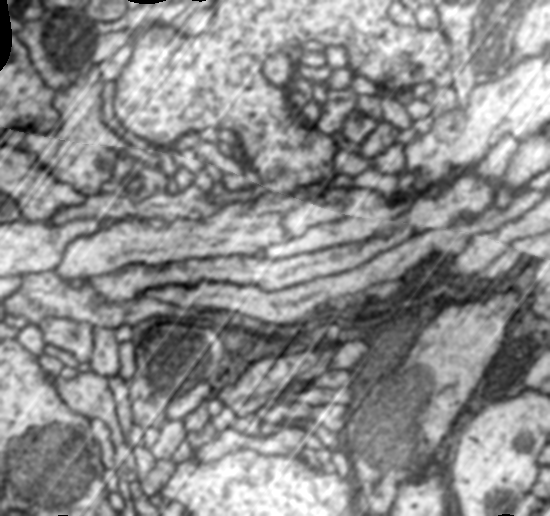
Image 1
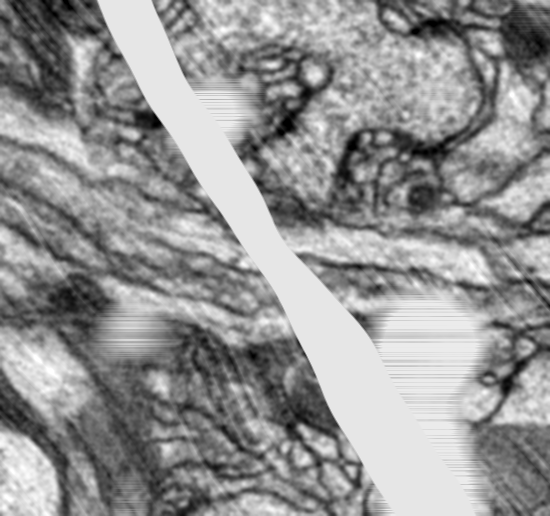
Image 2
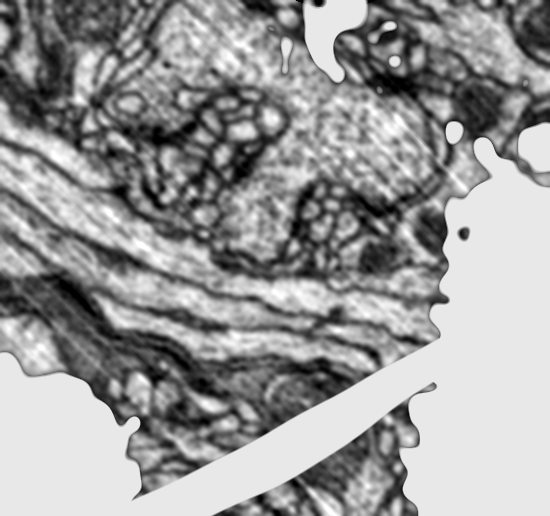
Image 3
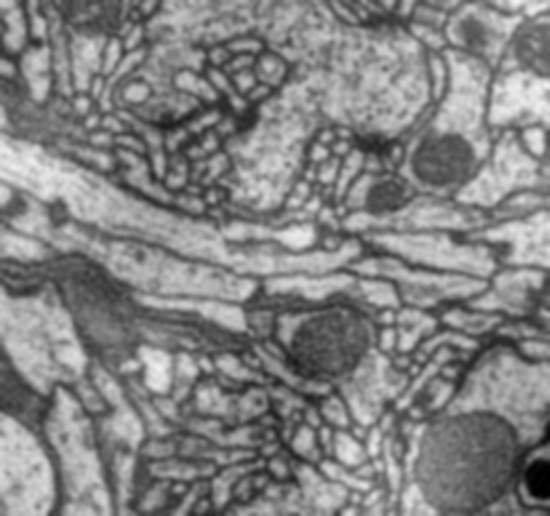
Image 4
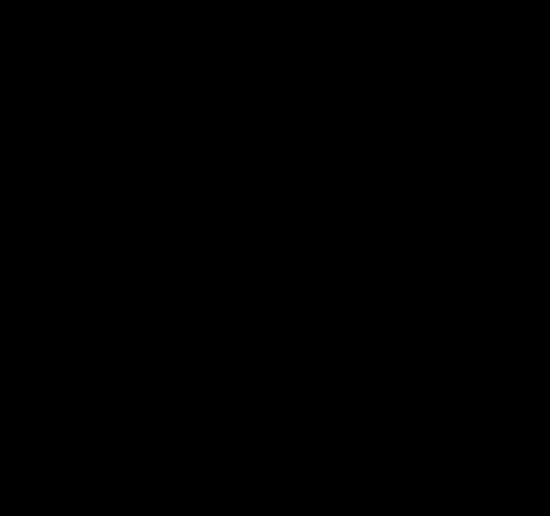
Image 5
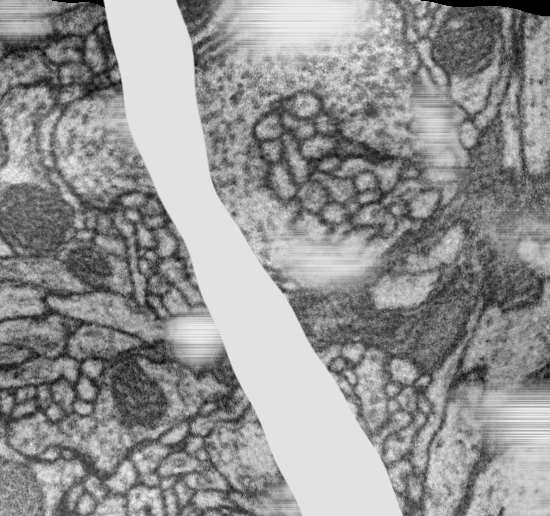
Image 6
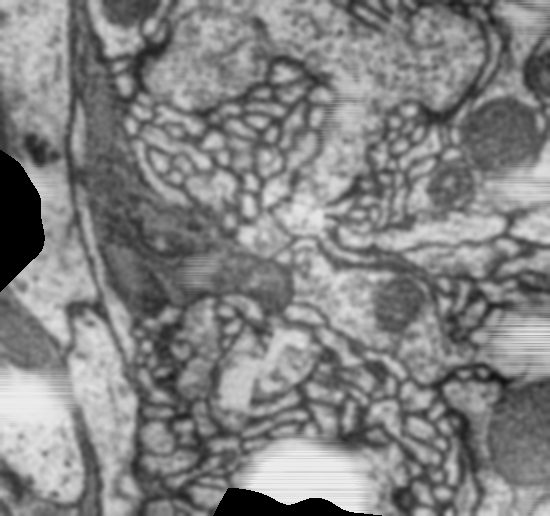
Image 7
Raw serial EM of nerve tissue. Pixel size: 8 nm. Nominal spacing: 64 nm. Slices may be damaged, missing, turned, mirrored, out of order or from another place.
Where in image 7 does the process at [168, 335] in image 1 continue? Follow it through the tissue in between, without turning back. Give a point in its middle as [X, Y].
[393, 311]

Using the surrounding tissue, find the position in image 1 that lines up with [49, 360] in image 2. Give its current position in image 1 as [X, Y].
[456, 322]

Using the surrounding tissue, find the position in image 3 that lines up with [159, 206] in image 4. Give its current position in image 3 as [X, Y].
[145, 223]

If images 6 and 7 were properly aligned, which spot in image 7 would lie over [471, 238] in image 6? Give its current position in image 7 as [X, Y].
[113, 190]

